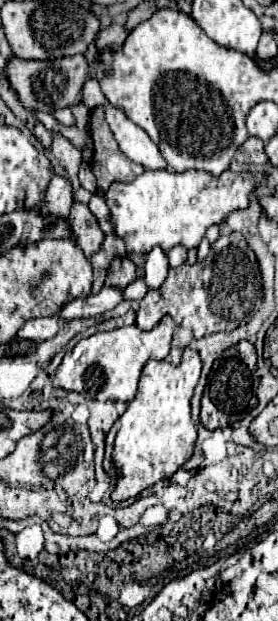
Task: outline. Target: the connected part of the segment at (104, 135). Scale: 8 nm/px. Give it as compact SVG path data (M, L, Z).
M103 108L91 110L91 136L95 142L95 154L91 160L91 170L97 178L97 188L107 192L113 182L131 182L145 168L141 164L131 162L117 146L113 132L109 130Z

